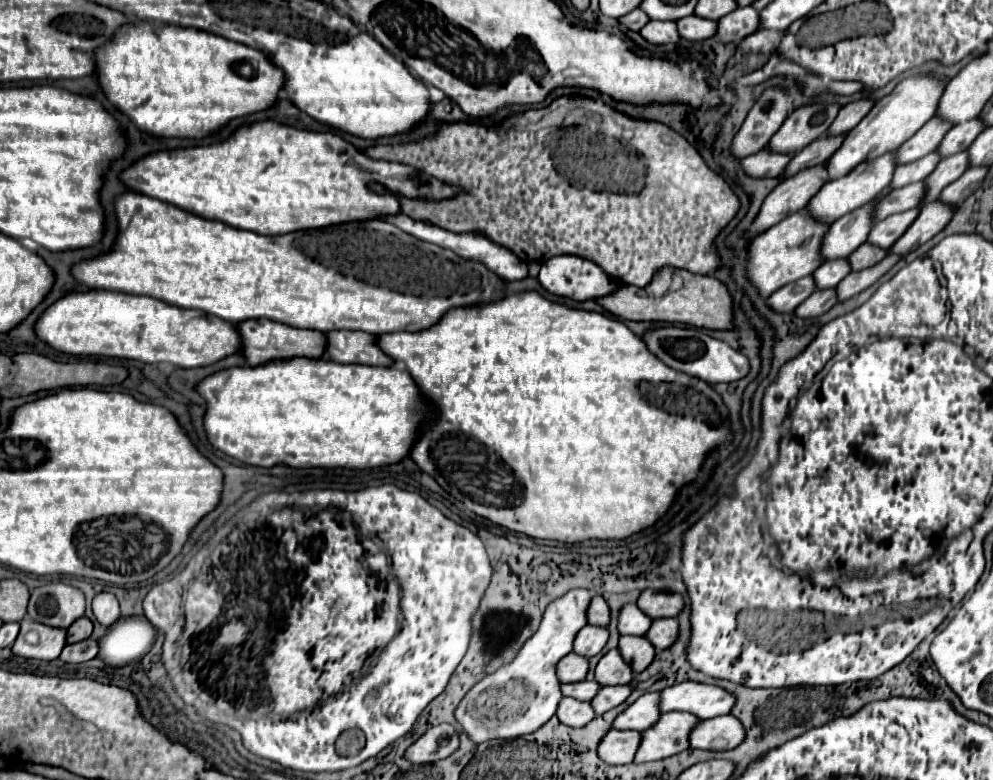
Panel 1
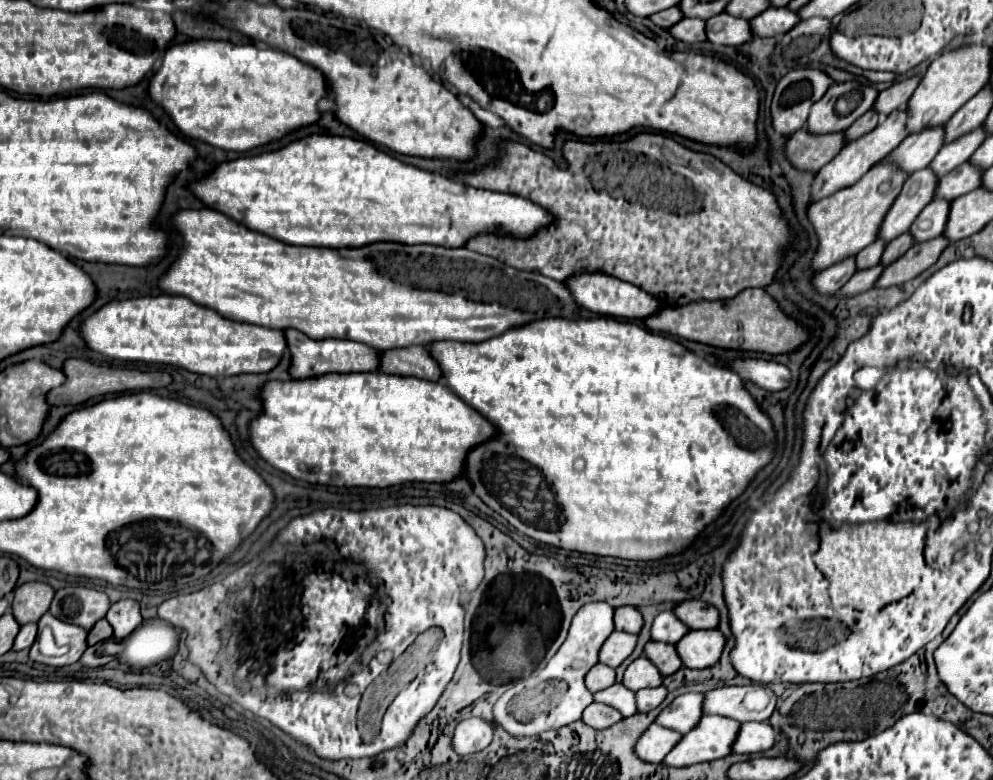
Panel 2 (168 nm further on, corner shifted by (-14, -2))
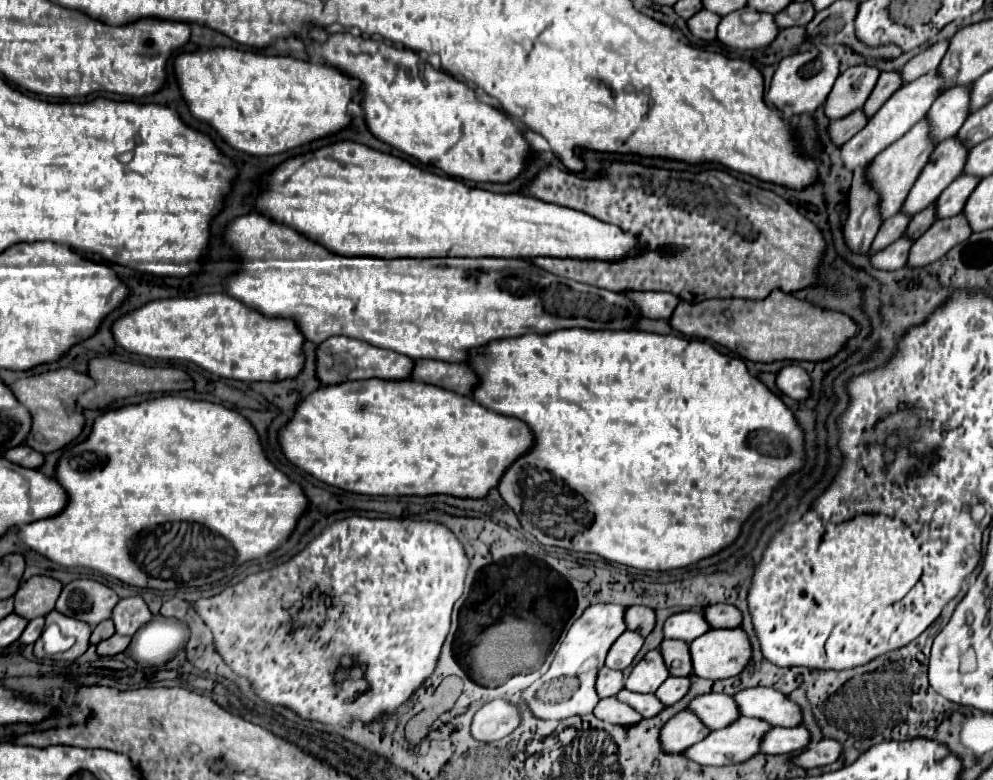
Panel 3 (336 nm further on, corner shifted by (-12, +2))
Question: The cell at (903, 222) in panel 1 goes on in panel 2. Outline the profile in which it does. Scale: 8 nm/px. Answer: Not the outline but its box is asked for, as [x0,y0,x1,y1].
[910,200,948,242]

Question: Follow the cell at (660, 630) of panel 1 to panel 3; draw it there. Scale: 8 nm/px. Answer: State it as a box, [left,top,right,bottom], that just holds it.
[690,628,750,680]

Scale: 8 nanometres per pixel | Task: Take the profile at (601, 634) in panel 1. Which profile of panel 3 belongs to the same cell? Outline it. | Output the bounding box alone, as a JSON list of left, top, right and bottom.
[606,630,644,670]

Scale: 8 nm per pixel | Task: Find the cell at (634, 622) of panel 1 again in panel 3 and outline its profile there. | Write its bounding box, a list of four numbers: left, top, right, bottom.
[664,612,710,642]

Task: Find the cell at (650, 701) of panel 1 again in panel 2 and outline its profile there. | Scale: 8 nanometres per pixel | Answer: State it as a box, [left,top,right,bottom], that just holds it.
[656,692,704,732]

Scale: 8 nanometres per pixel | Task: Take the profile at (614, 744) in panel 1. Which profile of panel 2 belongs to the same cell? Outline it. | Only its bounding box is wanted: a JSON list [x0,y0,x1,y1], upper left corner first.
[636,724,680,762]

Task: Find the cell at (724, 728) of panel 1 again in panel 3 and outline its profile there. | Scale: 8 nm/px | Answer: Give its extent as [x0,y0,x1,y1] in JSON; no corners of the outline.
[760,726,810,754]

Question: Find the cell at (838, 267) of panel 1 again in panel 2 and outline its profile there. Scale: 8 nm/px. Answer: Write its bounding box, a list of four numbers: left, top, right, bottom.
[856,240,888,270]

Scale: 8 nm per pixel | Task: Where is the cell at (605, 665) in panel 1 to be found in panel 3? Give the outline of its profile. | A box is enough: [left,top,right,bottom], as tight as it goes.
[626,650,668,694]

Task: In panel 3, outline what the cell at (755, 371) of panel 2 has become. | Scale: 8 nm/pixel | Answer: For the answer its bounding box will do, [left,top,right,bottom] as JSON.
[776,366,810,400]

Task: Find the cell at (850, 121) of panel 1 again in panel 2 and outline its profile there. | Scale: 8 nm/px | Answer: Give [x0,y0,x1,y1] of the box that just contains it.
[874,74,922,118]

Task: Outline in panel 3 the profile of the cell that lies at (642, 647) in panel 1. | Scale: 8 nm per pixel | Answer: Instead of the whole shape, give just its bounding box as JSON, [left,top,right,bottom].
[660,640,690,676]

